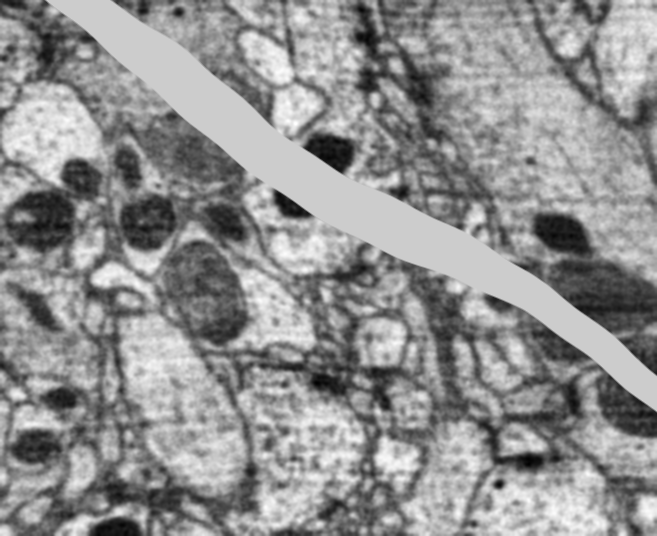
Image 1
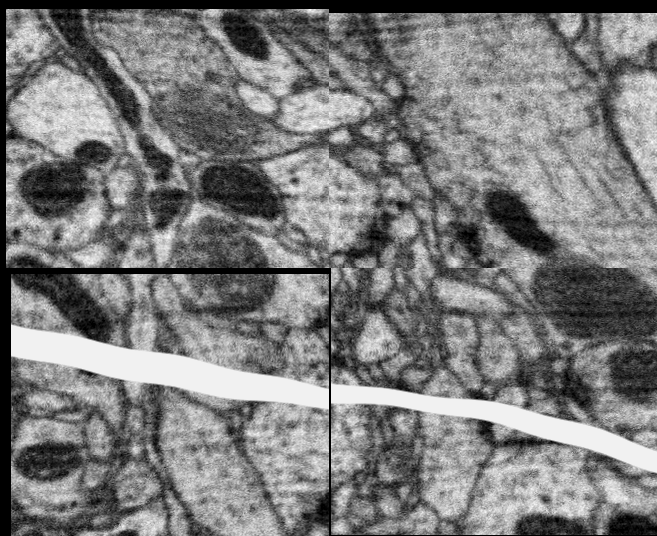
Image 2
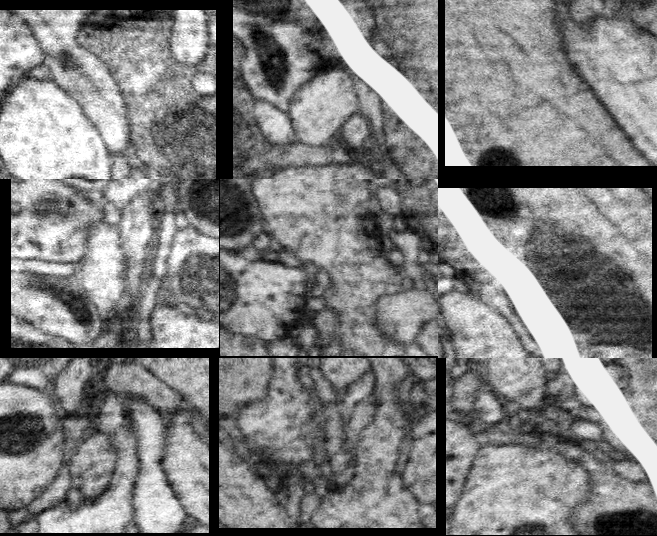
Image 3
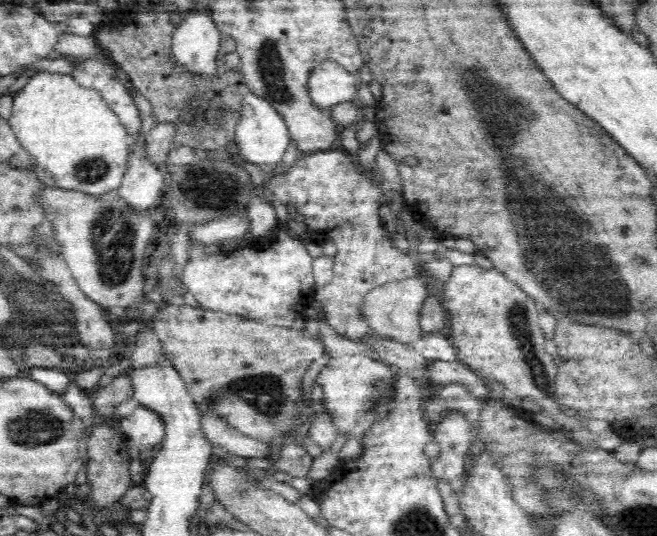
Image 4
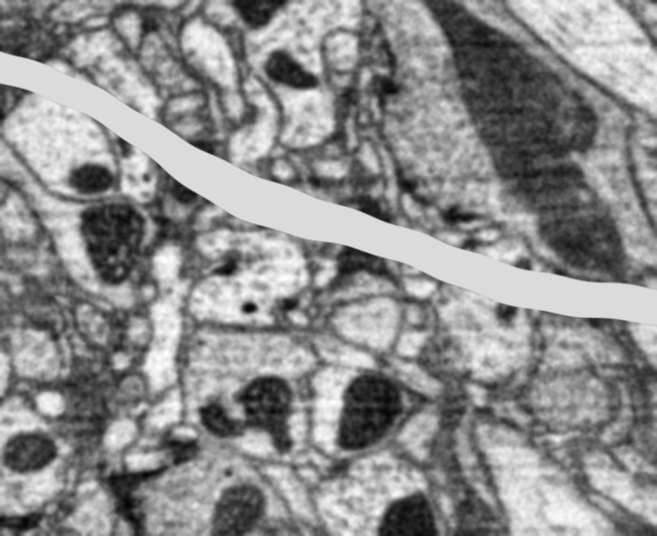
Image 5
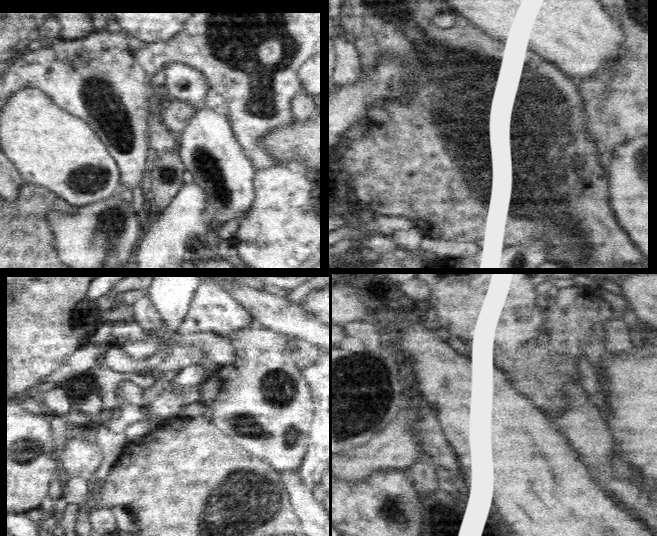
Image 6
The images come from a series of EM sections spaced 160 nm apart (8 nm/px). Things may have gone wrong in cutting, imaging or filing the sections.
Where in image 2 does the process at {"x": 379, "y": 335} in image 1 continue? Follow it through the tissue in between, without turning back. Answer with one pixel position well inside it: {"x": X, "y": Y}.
{"x": 376, "y": 340}

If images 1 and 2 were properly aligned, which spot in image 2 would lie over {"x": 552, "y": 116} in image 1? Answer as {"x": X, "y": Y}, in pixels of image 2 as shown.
{"x": 557, "y": 131}

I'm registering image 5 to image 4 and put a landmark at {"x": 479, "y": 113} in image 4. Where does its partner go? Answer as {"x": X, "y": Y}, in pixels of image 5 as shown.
{"x": 487, "y": 91}

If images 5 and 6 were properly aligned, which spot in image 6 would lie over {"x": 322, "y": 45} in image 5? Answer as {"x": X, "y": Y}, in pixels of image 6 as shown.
{"x": 298, "y": 83}

